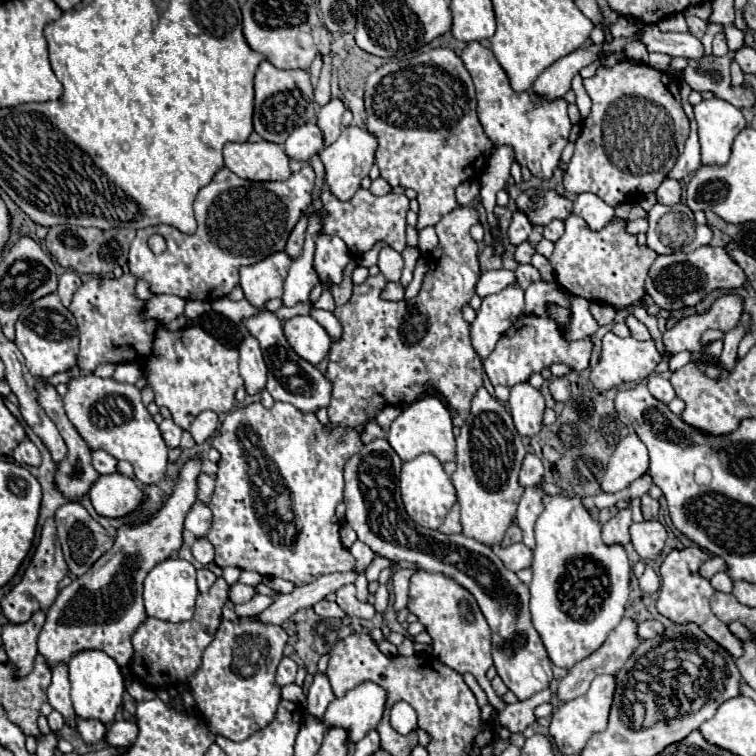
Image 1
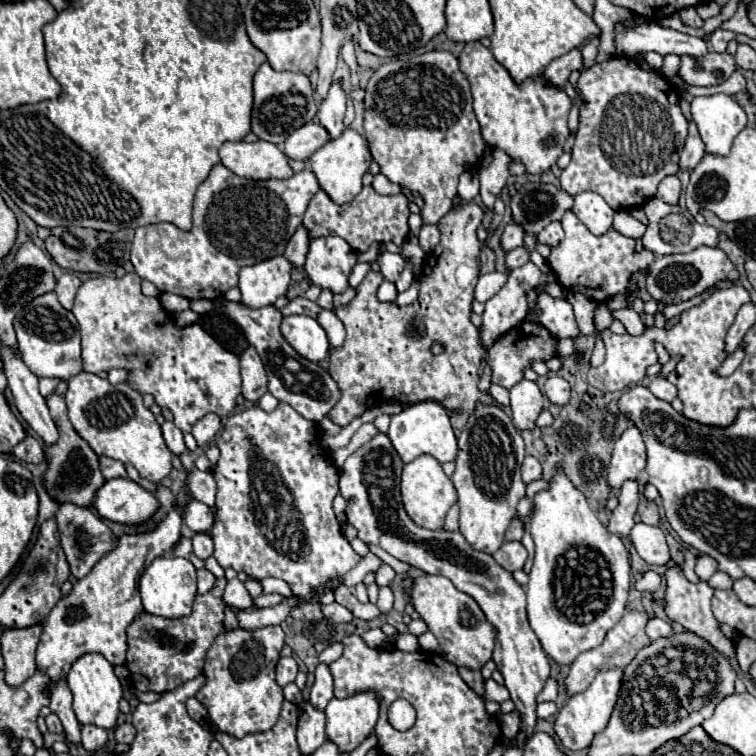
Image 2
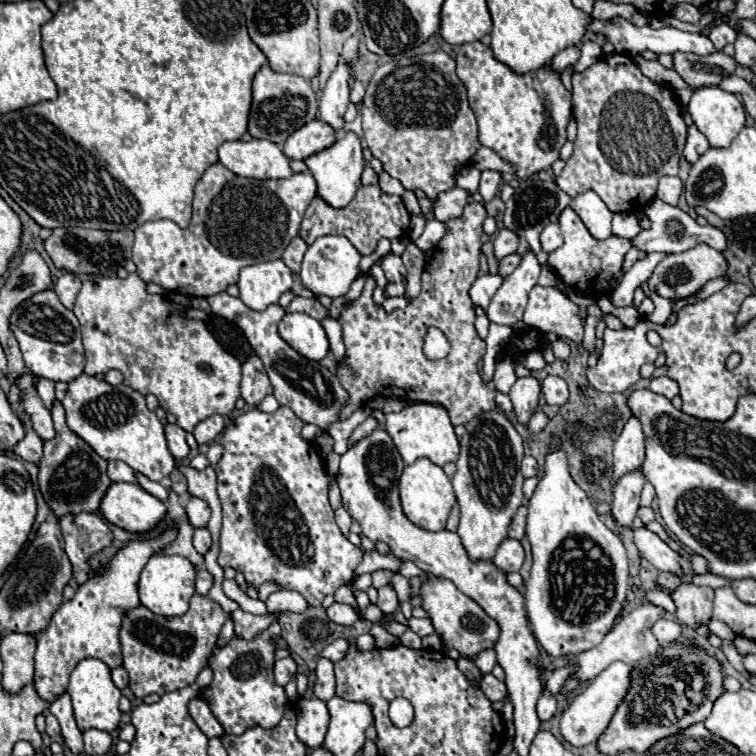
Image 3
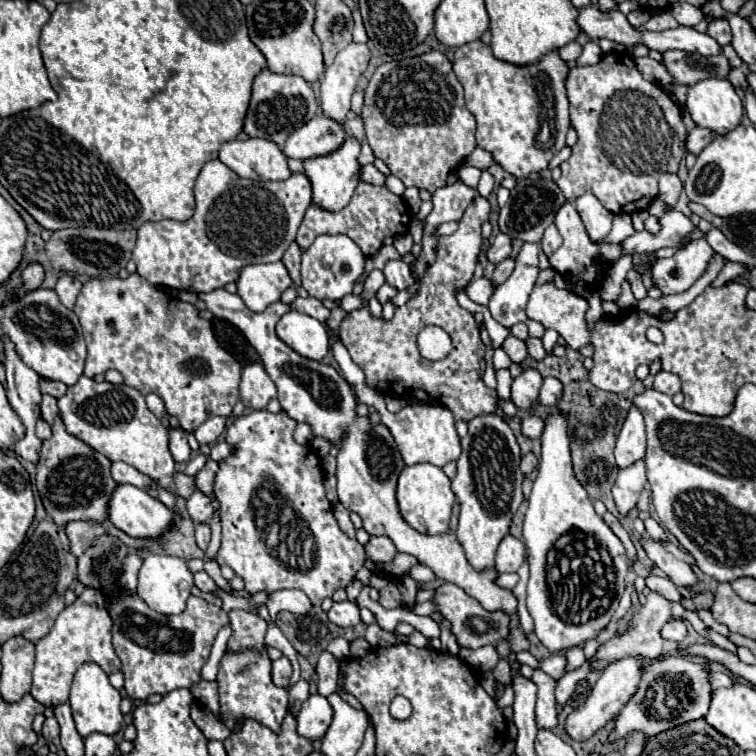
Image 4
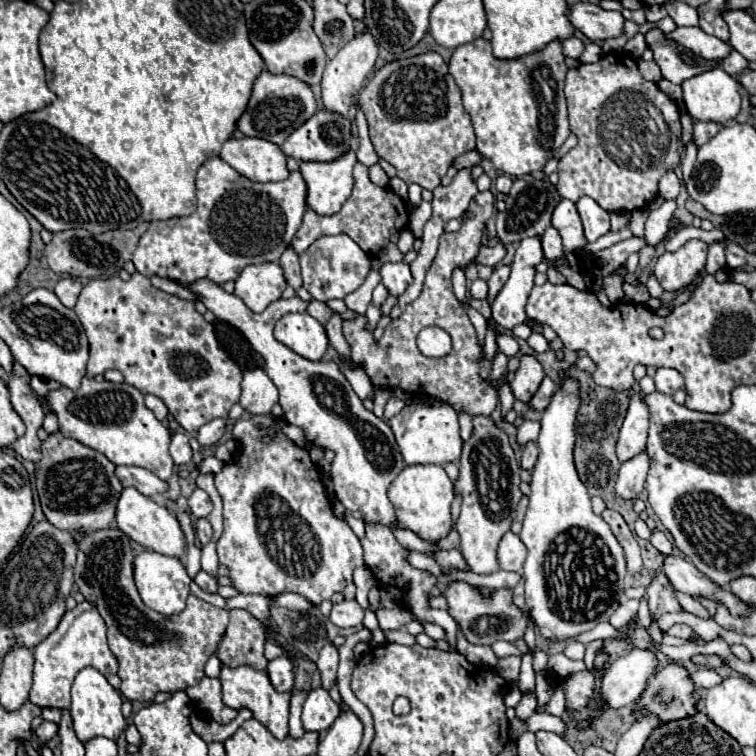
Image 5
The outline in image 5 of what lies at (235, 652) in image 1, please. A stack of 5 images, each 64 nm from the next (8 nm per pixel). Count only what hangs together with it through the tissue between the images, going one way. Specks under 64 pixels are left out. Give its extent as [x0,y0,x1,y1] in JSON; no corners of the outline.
[220,664,290,740]

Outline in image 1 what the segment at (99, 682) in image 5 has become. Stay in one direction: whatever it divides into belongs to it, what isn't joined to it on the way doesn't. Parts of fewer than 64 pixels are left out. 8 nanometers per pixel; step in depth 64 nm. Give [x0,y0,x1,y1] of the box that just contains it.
[68,650,124,724]

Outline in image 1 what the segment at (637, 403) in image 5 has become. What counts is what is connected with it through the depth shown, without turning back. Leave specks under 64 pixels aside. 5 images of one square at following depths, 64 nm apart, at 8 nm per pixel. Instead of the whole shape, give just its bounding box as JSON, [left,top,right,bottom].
[602,434,648,494]

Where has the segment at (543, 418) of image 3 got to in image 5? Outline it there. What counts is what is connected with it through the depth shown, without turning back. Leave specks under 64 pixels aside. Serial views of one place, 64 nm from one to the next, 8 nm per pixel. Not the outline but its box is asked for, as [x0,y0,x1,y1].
[518,420,540,444]

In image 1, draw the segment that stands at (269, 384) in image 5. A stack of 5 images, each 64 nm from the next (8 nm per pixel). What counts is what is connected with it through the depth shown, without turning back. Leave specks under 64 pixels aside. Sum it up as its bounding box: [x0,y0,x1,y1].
[238,334,268,394]

